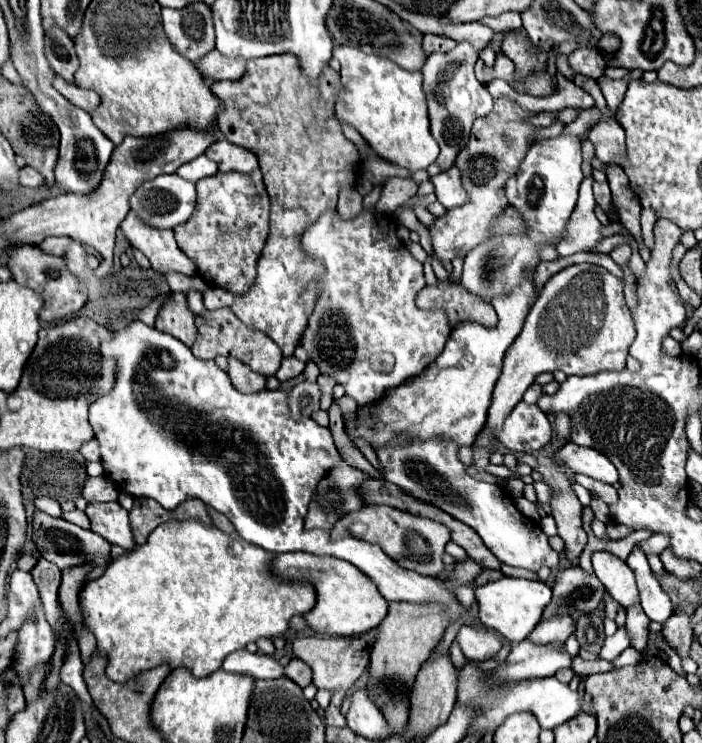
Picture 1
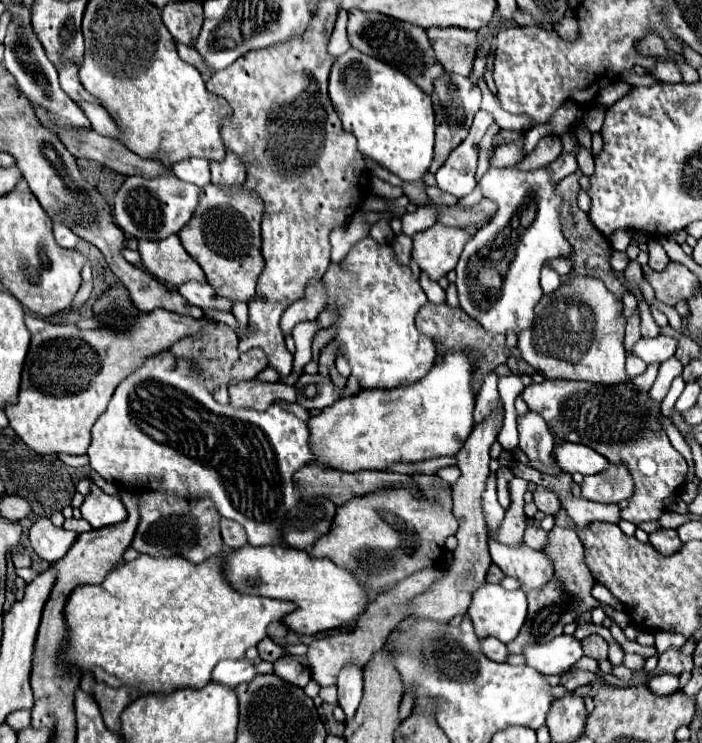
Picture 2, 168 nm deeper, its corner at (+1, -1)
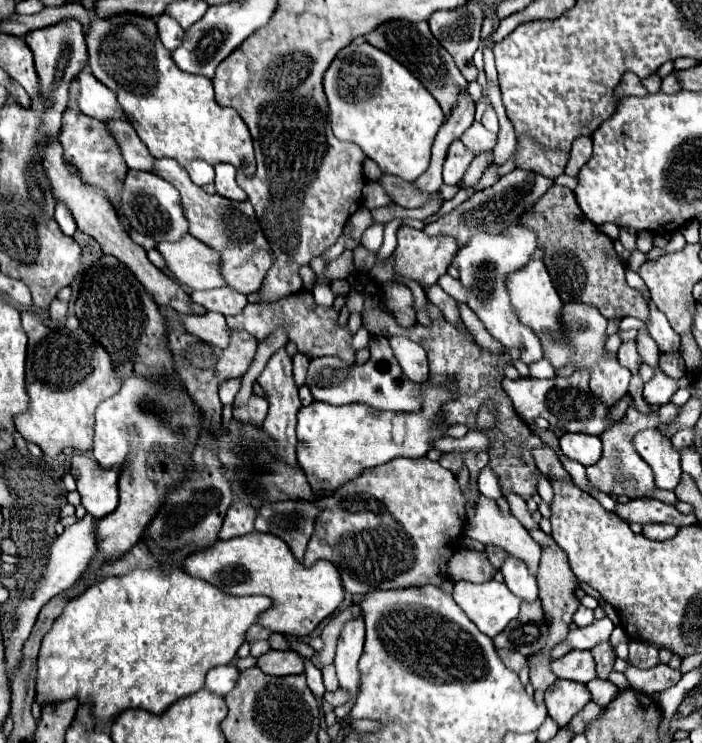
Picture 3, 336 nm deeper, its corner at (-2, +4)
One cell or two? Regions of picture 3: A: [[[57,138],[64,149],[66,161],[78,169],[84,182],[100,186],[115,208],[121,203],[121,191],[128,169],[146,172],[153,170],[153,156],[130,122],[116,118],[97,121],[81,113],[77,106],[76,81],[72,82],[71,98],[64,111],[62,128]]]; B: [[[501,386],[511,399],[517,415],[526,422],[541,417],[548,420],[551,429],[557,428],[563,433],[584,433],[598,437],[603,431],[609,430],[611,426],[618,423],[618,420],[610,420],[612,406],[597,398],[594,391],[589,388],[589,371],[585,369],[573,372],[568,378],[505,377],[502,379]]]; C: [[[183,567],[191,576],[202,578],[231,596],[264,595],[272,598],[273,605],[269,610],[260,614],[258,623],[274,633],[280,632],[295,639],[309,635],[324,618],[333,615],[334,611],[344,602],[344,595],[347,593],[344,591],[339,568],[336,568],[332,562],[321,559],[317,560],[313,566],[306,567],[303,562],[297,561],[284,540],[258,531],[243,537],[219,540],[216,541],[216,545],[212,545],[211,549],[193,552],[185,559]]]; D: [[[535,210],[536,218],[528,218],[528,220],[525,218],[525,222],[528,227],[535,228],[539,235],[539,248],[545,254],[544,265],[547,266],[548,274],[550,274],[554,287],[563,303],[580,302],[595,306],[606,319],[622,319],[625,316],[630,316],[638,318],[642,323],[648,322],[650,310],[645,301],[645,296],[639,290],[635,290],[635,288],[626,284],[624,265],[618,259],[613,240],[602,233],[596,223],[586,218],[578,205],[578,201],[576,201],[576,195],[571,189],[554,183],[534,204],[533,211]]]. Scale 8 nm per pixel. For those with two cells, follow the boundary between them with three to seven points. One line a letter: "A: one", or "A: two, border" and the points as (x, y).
A: two, border (105, 121), (106, 127), (119, 147), (121, 156), (128, 168)
B: one
C: one
D: one

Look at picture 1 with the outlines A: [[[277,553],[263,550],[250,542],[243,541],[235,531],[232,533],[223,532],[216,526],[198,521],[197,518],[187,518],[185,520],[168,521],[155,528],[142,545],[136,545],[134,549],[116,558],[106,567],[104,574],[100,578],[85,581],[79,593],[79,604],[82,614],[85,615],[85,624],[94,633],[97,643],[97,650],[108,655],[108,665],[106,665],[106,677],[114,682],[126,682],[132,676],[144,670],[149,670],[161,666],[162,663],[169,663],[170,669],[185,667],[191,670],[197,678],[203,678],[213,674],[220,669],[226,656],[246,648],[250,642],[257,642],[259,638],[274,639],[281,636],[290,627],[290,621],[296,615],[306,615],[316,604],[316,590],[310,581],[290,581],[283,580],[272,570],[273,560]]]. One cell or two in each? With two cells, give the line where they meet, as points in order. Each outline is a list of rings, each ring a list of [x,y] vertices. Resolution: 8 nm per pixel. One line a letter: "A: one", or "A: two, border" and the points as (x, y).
A: one

